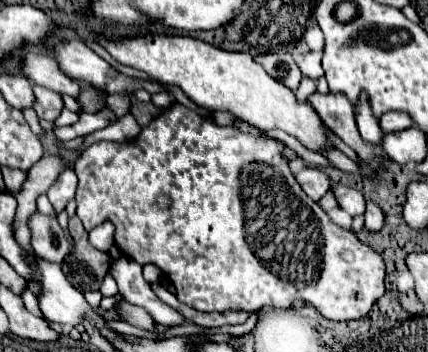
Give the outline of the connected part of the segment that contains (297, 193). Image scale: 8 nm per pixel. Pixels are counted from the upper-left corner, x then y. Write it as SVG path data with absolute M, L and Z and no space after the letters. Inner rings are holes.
M173 106L161 116L153 118L147 126L141 128L139 136L129 142L95 142L89 148L83 150L81 158L75 162L73 170L79 176L79 188L76 190L77 216L83 222L85 230L93 230L95 226L103 224L105 220L113 222L115 226L115 244L125 256L131 256L141 266L155 264L177 288L177 300L199 310L199 312L255 312L265 306L273 308L291 308L297 300L313 304L325 318L329 320L357 320L363 318L371 306L377 302L377 298L383 296L385 286L385 262L383 258L367 244L363 244L351 230L345 230L337 226L317 202L313 202L297 184L289 160L283 160L283 142L279 140L263 140L261 136L247 136L247 132L237 132L233 128L221 128L213 122L203 120L197 112L185 108L185 106ZM169 194L173 200L171 206L171 218L173 222L167 222L167 210L161 210L155 204L155 196Z

